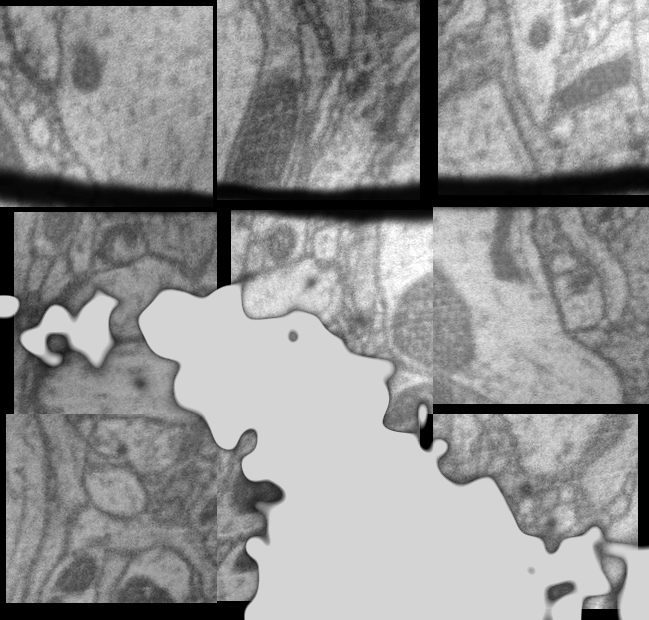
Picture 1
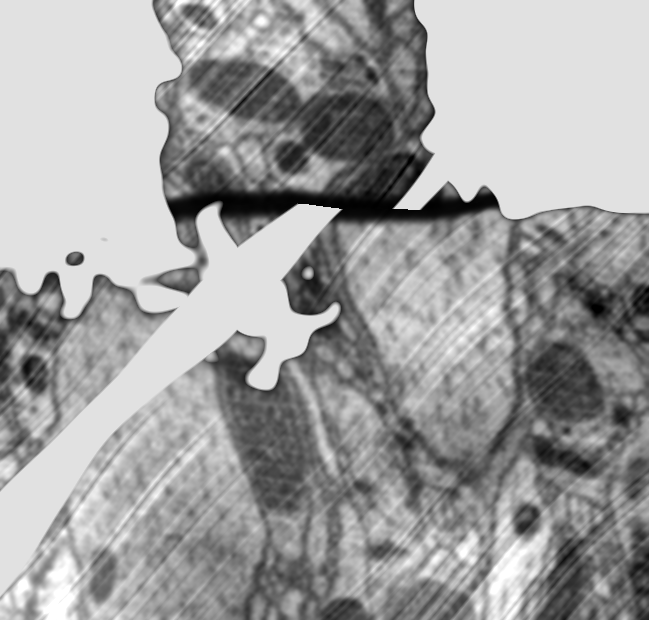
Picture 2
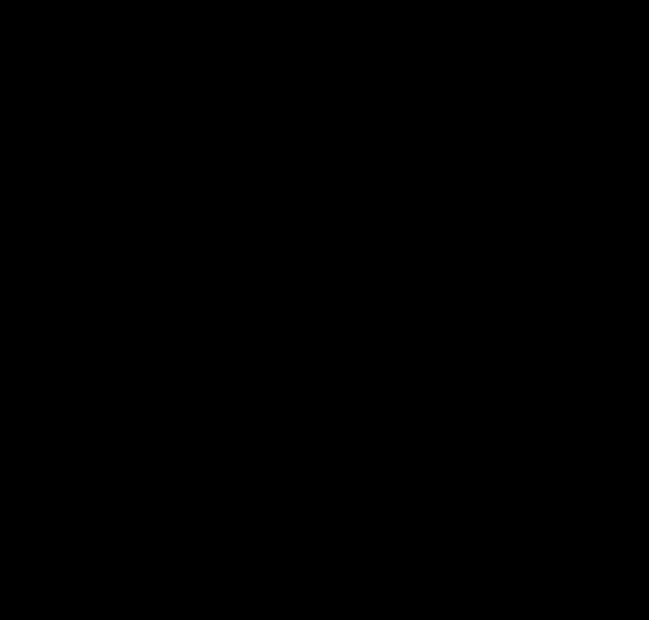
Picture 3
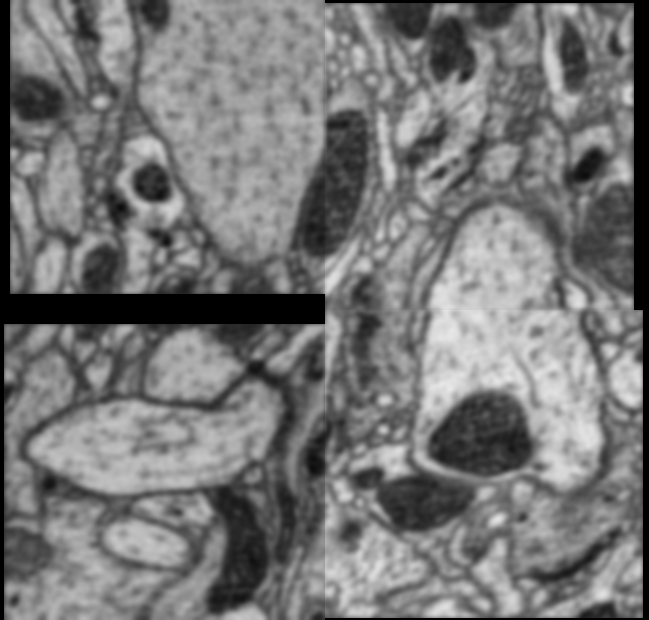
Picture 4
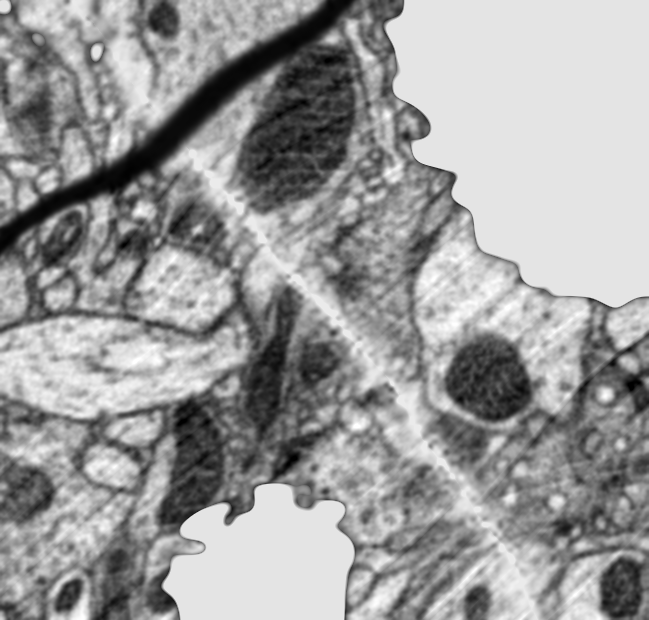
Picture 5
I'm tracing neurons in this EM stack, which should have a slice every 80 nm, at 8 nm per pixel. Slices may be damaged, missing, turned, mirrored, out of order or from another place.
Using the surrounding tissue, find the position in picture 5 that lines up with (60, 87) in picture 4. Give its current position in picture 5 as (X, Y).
(69, 96)

